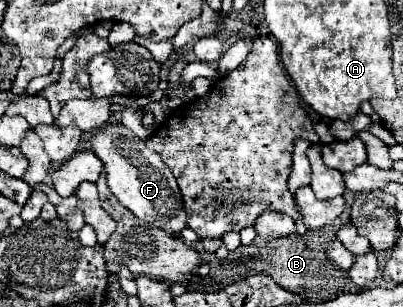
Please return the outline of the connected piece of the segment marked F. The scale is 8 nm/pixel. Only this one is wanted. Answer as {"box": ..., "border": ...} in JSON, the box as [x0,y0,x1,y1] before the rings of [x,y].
{"box":[91,123,187,235],"border":[[[111,123],[93,135],[91,149],[105,165],[109,189],[113,191],[117,201],[135,217],[171,235],[179,235],[187,227],[187,213],[183,207],[181,191],[177,187],[177,179],[163,163],[163,159],[155,151],[151,151],[133,131],[129,131],[121,123]]]}

